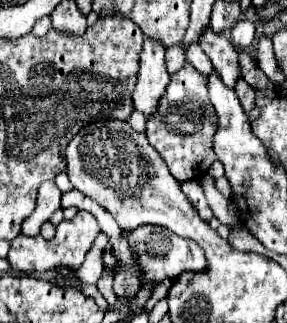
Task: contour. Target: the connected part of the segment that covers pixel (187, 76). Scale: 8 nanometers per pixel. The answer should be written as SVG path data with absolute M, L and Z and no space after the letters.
M184 65L184 69L174 77L182 77L180 81L174 81L174 99L164 97L156 113L146 119L146 137L164 157L174 177L178 177L180 181L198 179L216 161L212 137L216 133L218 115L214 105L210 103L206 77L202 73L198 73L192 65Z

